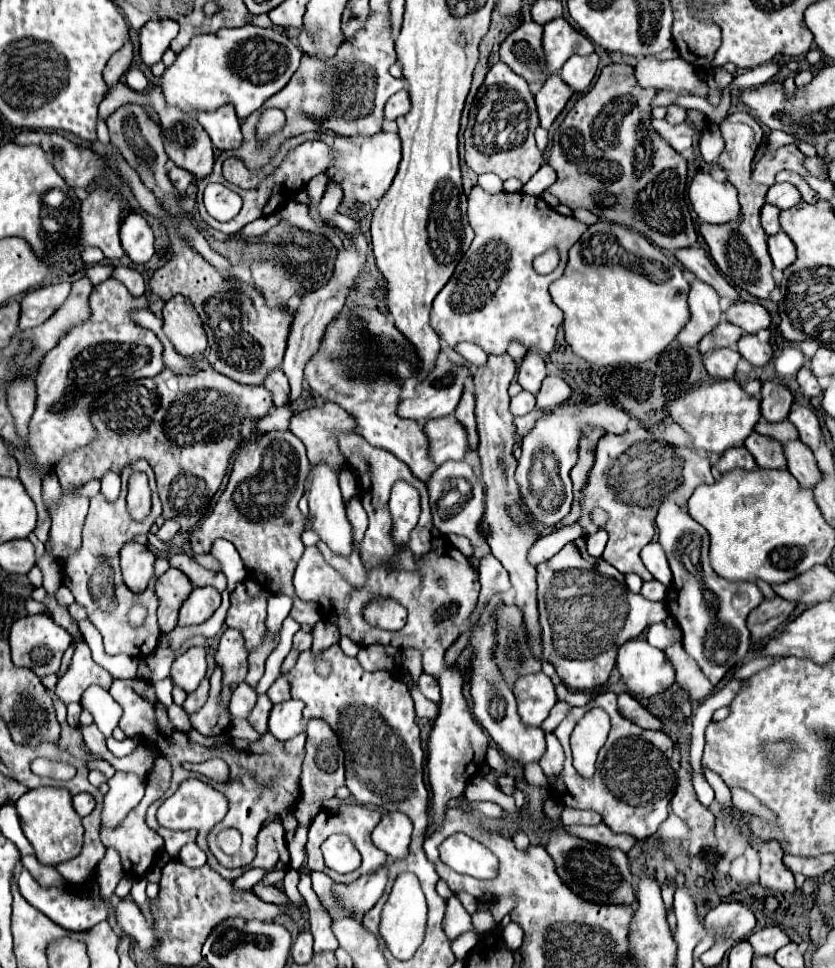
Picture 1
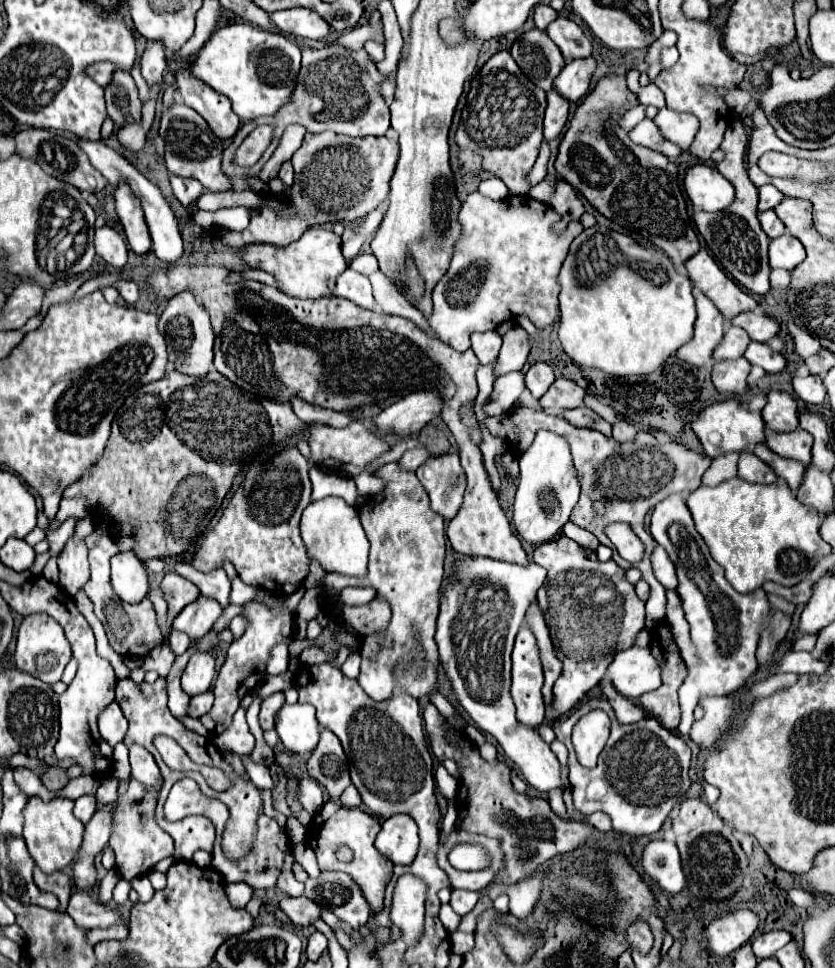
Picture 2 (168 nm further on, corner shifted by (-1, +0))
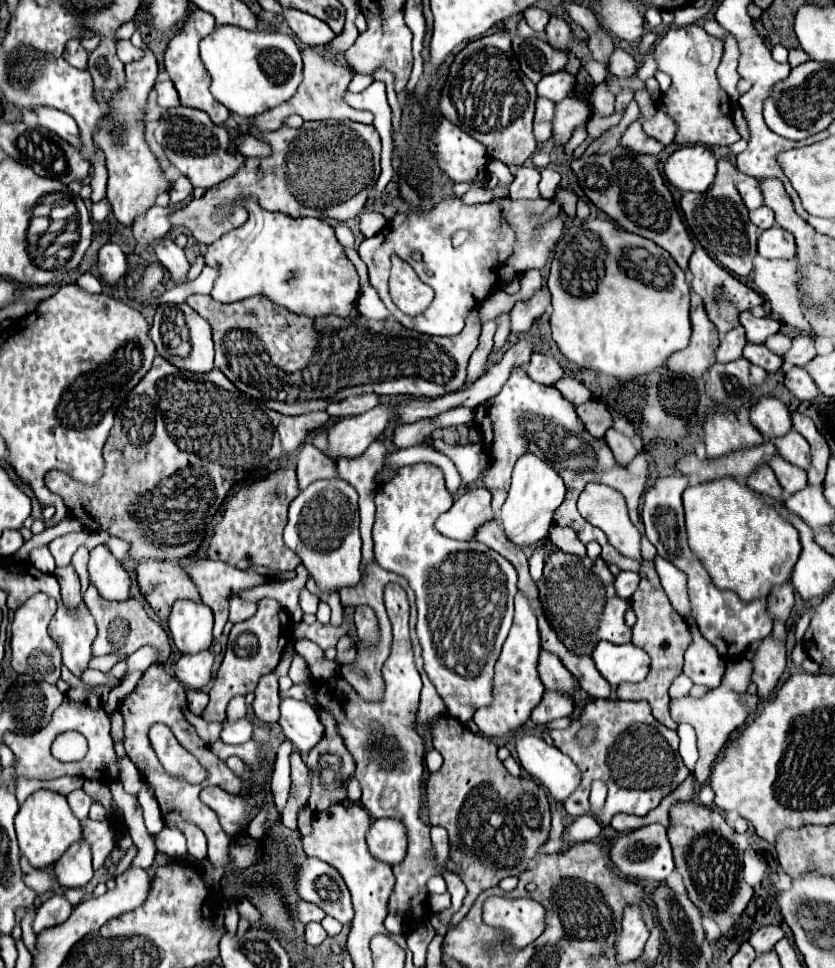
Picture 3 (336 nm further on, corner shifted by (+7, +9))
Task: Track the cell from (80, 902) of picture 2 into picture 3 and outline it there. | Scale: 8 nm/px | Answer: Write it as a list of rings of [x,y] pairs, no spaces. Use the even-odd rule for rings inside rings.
[[[54,894],[50,896],[38,910],[36,910],[36,918],[32,922],[32,928],[36,934],[40,934],[44,928],[62,924],[64,920],[68,920],[68,916],[72,914],[72,904],[66,900],[64,894]]]

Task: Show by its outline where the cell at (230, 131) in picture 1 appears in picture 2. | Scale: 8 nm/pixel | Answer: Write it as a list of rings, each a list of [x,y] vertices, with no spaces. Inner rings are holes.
[[[184,63],[182,69],[176,71],[176,85],[184,103],[198,111],[220,139],[234,137],[240,127],[240,119],[232,111],[228,99],[206,87],[206,83],[200,83],[200,79],[192,79],[192,71],[188,71],[188,67],[192,67],[192,63]]]

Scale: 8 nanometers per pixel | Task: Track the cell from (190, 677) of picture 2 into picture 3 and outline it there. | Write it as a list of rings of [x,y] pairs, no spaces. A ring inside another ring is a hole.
[[[200,650],[196,654],[182,654],[182,658],[174,666],[176,678],[182,684],[186,684],[184,688],[202,690],[212,678],[212,662],[214,654],[210,650]]]

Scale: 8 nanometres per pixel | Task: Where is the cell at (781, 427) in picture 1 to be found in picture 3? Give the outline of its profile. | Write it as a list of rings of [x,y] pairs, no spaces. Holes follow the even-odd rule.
[[[792,428],[786,436],[772,438],[770,442],[776,446],[778,454],[784,460],[788,460],[788,462],[792,462],[792,464],[808,470],[808,442],[806,442],[806,438],[800,432],[796,432]]]

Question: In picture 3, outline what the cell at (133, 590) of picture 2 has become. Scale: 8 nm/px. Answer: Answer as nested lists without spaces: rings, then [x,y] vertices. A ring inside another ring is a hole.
[[[96,546],[90,552],[88,572],[90,572],[90,582],[98,588],[102,598],[106,600],[130,598],[130,584],[132,584],[130,574],[106,546]]]

